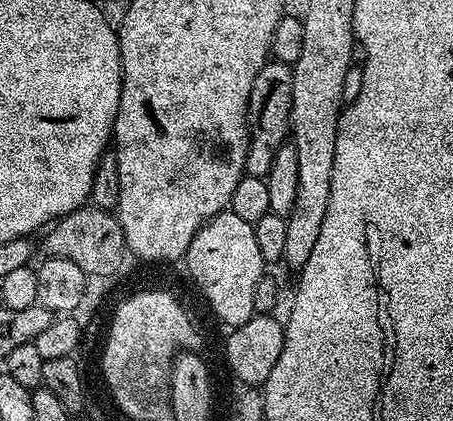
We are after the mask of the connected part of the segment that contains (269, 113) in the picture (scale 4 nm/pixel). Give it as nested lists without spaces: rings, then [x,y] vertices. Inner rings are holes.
[[[267,62],[253,77],[253,89],[249,93],[247,121],[249,138],[247,140],[246,174],[265,177],[271,168],[273,157],[279,147],[284,146],[291,129],[291,106],[293,105],[293,67],[289,63]]]

